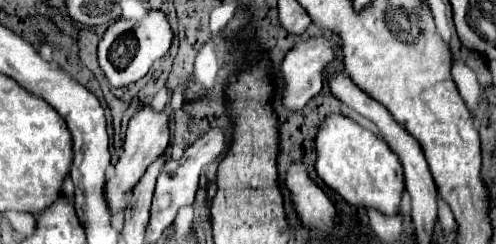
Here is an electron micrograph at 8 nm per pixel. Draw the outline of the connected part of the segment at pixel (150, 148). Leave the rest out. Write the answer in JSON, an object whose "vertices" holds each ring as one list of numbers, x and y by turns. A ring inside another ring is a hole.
{"vertices":[[142,105,140,111,136,111,136,115,132,115,128,129,126,129,126,139,124,139,124,147,122,147,122,155,120,161,114,167,114,173,108,179,108,187,106,187,106,195,108,195,108,203,110,203,110,211,122,211,126,207,126,199,124,193,128,193,144,175,144,171,148,169,148,165,152,163,152,159,156,159,156,155,160,155,170,141,170,117,166,111,156,111,150,105]]}

